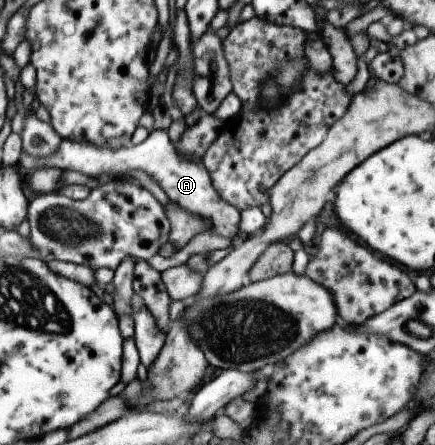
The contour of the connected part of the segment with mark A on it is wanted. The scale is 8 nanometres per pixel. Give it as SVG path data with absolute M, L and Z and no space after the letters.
M154 129L148 133L148 136L140 143L131 145L130 147L122 148L98 148L92 144L76 144L70 140L61 139L58 144L58 150L50 156L44 158L34 158L21 152L19 154L16 167L26 168L26 170L36 170L42 167L54 167L61 170L72 170L82 173L89 177L98 177L102 174L108 174L116 177L126 177L126 172L134 172L140 170L144 174L148 174L156 180L158 186L161 187L162 192L166 194L169 200L176 206L180 206L182 210L186 210L192 216L202 216L208 222L208 230L212 234L224 236L232 240L236 235L239 235L238 222L239 210L234 206L226 204L216 194L216 190L212 188L208 172L204 165L200 163L182 160L174 146L171 143L172 135L164 129Z

